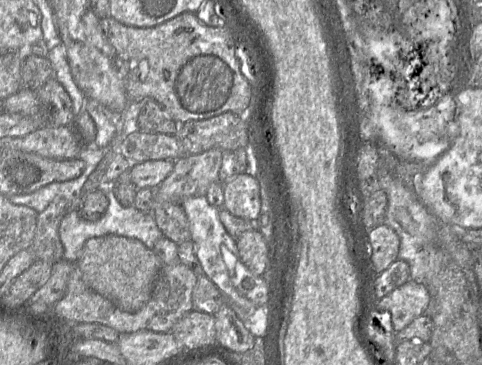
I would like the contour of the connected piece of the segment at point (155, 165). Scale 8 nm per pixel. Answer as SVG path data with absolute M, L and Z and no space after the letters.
M149 160L132 163L128 170L130 180L140 188L157 188L171 173L174 167L172 160Z

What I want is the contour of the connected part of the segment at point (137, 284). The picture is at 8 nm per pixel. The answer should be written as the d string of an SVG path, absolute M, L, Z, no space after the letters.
M112 234L88 239L76 263L89 288L128 313L137 312L148 302L163 265L152 249L139 240Z

